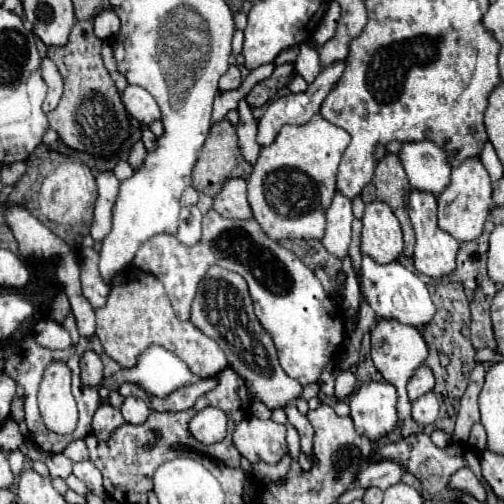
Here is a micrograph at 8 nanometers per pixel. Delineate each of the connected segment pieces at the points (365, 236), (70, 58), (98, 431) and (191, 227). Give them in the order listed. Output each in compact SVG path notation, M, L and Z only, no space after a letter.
M366 204L362 224L362 254L372 256L380 264L394 262L402 254L402 230L388 204Z
M78 20L70 32L70 40L64 46L50 46L48 58L58 66L64 78L64 94L56 110L48 112L50 128L60 134L66 146L88 152L94 156L110 156L128 138L128 114L122 106L120 94L104 66L102 44L94 34L92 20Z
M102 404L94 414L92 432L98 440L108 440L108 436L122 424L124 424L122 414L116 408L112 408L110 404Z
M186 206L180 212L180 228L178 228L178 240L182 244L196 244L200 240L200 222L202 222L202 212L196 206Z

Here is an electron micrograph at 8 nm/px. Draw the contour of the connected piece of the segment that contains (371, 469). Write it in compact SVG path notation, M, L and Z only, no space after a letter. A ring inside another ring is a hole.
M382 460L382 462L374 462L370 466L364 466L358 474L358 484L364 488L376 486L380 490L386 490L392 484L398 484L402 474L404 474L404 468L400 462Z

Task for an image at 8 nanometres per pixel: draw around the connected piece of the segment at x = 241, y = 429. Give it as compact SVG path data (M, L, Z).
M244 418L236 424L234 432L234 446L238 452L254 462L268 462L276 464L286 452L286 426L276 424L274 420L260 420L260 418Z

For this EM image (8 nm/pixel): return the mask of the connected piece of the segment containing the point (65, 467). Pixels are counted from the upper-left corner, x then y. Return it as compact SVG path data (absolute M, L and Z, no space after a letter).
M48 454L46 466L50 470L50 478L68 478L72 474L72 462L64 454Z

